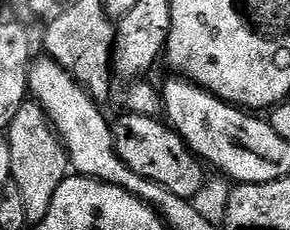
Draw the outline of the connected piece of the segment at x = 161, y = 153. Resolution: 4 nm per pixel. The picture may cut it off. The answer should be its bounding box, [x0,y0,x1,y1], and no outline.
[111,113,206,201]

